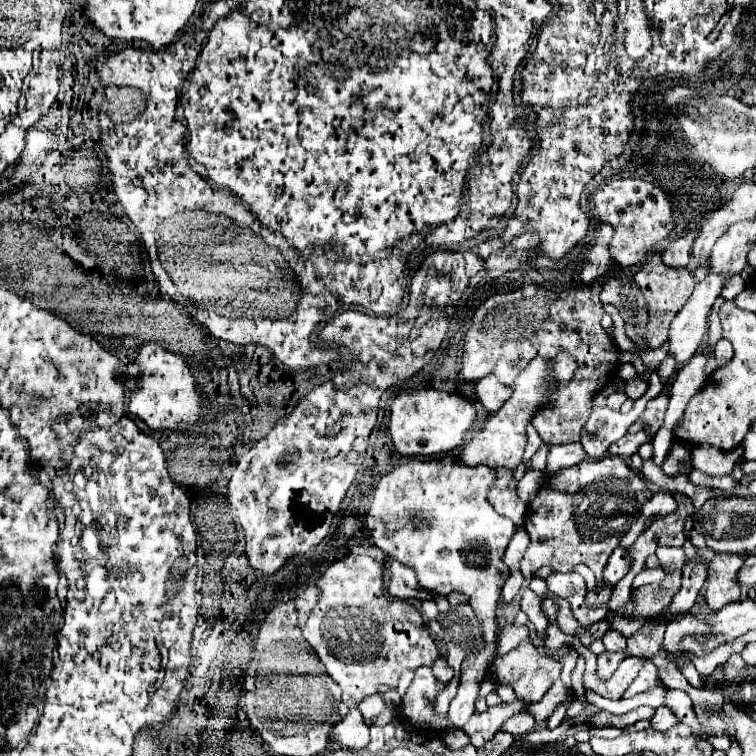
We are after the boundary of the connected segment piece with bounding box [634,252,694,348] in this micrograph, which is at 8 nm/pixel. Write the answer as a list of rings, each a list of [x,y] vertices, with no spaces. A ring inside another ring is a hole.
[[[654,252],[654,254],[650,254],[650,262],[640,264],[640,268],[634,272],[634,282],[646,298],[648,326],[646,326],[646,338],[644,340],[648,344],[648,348],[660,348],[666,342],[666,332],[670,328],[672,318],[686,304],[688,296],[694,290],[692,274],[686,268],[668,268],[668,266],[664,266],[660,254]]]

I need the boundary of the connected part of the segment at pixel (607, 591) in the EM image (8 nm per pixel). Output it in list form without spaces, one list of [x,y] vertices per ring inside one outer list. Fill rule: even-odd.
[[[607,584],[603,586],[601,589],[596,591],[588,591],[586,594],[585,601],[592,608],[596,608],[596,606],[602,606],[602,604],[608,604],[614,587]]]

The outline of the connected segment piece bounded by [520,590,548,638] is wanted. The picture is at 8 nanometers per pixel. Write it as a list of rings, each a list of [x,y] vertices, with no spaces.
[[[525,591],[523,598],[520,600],[520,610],[524,610],[530,618],[530,622],[536,626],[536,630],[540,632],[540,636],[546,636],[546,626],[548,626],[548,618],[544,616],[542,610],[542,600],[532,591]]]

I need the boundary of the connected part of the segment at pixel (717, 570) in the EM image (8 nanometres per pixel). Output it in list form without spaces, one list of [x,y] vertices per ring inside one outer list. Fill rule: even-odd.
[[[720,554],[710,560],[708,566],[708,592],[706,604],[710,610],[720,610],[730,602],[740,602],[740,588],[736,586],[736,564],[742,564],[742,558]]]

